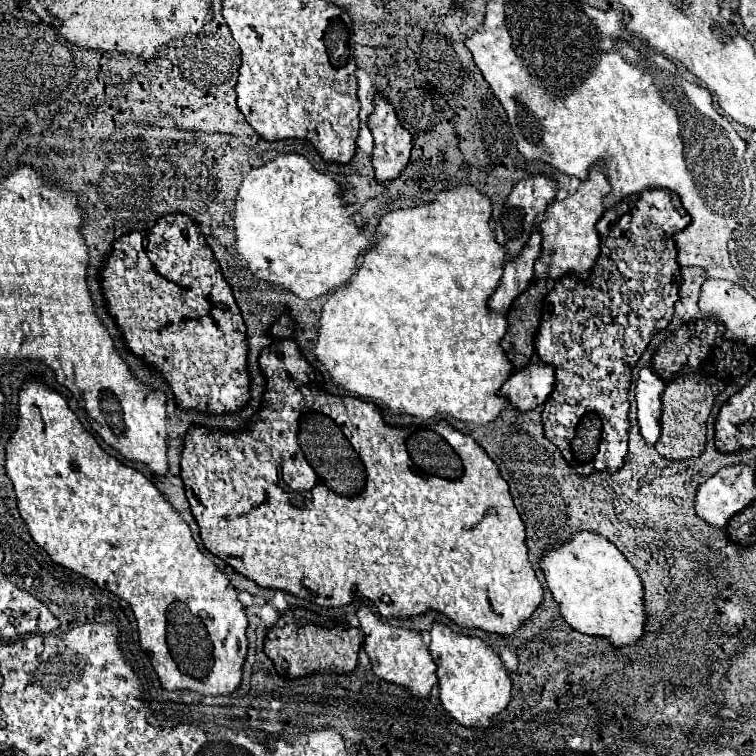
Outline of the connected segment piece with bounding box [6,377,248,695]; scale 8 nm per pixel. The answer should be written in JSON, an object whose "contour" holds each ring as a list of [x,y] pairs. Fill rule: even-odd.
{"contour":[[[28,377],[24,381],[24,385],[20,387],[20,399],[18,399],[18,427],[12,433],[12,437],[8,439],[6,445],[6,475],[10,477],[12,485],[14,485],[14,493],[16,493],[16,501],[18,501],[18,511],[20,517],[24,519],[30,535],[34,541],[38,541],[40,547],[46,549],[46,553],[52,557],[54,563],[72,569],[74,573],[80,573],[88,579],[92,579],[100,589],[112,591],[118,597],[122,597],[124,601],[130,603],[136,621],[138,621],[138,633],[140,633],[140,647],[148,653],[152,667],[156,669],[160,683],[164,689],[190,689],[190,691],[198,691],[202,695],[224,695],[234,691],[240,681],[242,681],[242,663],[246,657],[246,649],[248,649],[248,641],[246,641],[246,615],[244,615],[244,605],[238,601],[238,593],[236,589],[230,585],[228,577],[200,551],[198,543],[192,539],[192,531],[190,527],[184,523],[184,519],[178,515],[178,511],[172,507],[172,503],[160,493],[160,489],[140,471],[136,471],[134,467],[124,465],[122,461],[118,461],[116,457],[110,457],[94,439],[94,435],[90,435],[84,425],[78,421],[78,417],[74,415],[74,411],[68,407],[68,399],[58,393],[56,389],[48,387],[44,383],[42,377]]]}

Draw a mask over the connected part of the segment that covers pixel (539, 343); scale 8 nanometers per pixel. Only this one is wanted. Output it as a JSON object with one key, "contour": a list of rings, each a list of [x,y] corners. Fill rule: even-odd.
{"contour":[[[646,189],[644,193],[636,193],[630,197],[624,197],[624,201],[618,201],[614,207],[610,207],[608,211],[604,211],[604,217],[598,221],[598,233],[600,233],[600,255],[590,271],[588,279],[576,279],[574,275],[564,275],[556,281],[554,289],[548,293],[548,299],[544,301],[544,309],[542,309],[542,323],[540,329],[536,333],[536,351],[542,359],[542,363],[554,365],[556,369],[556,381],[554,381],[554,391],[550,393],[550,397],[546,399],[544,411],[542,411],[542,421],[544,421],[544,435],[562,451],[562,455],[566,457],[566,461],[570,461],[572,465],[578,467],[580,475],[590,475],[594,469],[606,469],[610,473],[614,473],[622,461],[624,455],[628,451],[628,429],[630,429],[630,421],[628,421],[628,387],[630,387],[630,371],[636,365],[636,361],[640,359],[642,351],[646,349],[646,345],[650,343],[652,335],[658,333],[660,329],[664,329],[672,315],[674,315],[674,303],[678,301],[678,289],[680,289],[680,265],[676,261],[676,245],[674,245],[674,235],[680,233],[682,229],[686,229],[690,225],[690,217],[680,201],[680,197],[676,197],[676,193],[672,193],[670,189]]]}

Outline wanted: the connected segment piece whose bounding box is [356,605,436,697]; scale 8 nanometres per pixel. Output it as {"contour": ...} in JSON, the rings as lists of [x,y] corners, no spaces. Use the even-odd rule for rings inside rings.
{"contour":[[[360,605],[358,609],[358,621],[360,629],[364,631],[364,651],[370,657],[372,671],[390,683],[398,683],[402,687],[408,687],[414,697],[428,697],[432,687],[436,685],[436,665],[434,659],[422,639],[420,631],[402,629],[386,623],[380,615],[374,615],[368,605]]]}

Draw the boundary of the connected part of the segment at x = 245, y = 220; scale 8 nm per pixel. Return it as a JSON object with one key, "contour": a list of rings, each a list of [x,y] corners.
{"contour":[[[284,153],[244,177],[236,195],[236,249],[258,279],[282,285],[302,299],[320,297],[346,285],[358,253],[370,245],[346,207],[338,181],[318,173],[304,155]]]}

